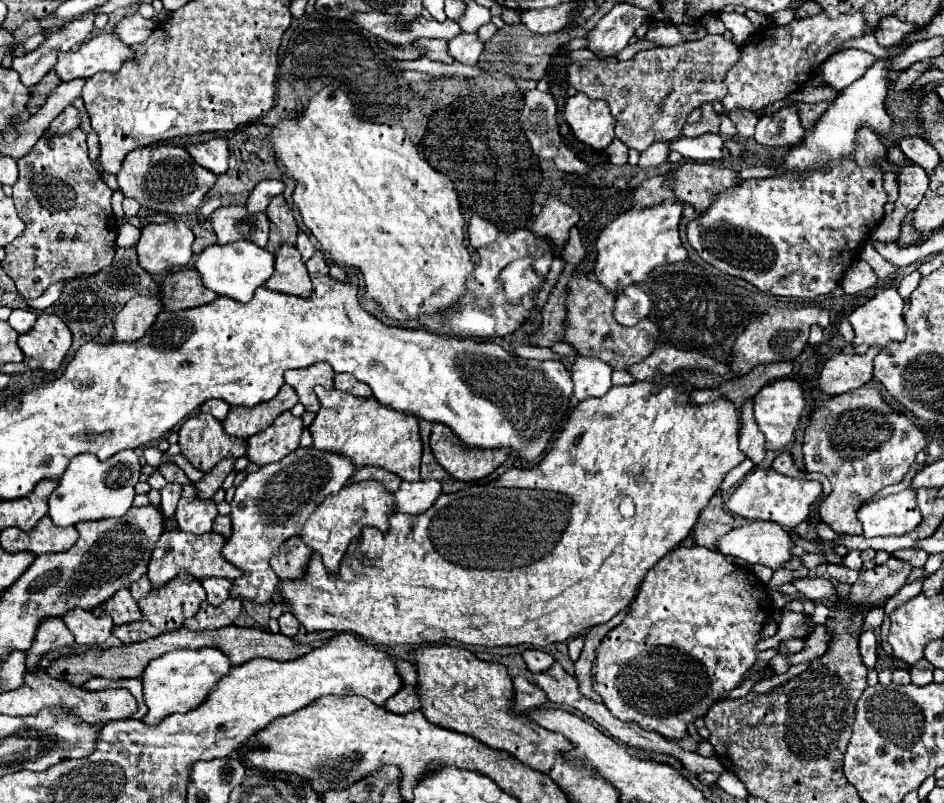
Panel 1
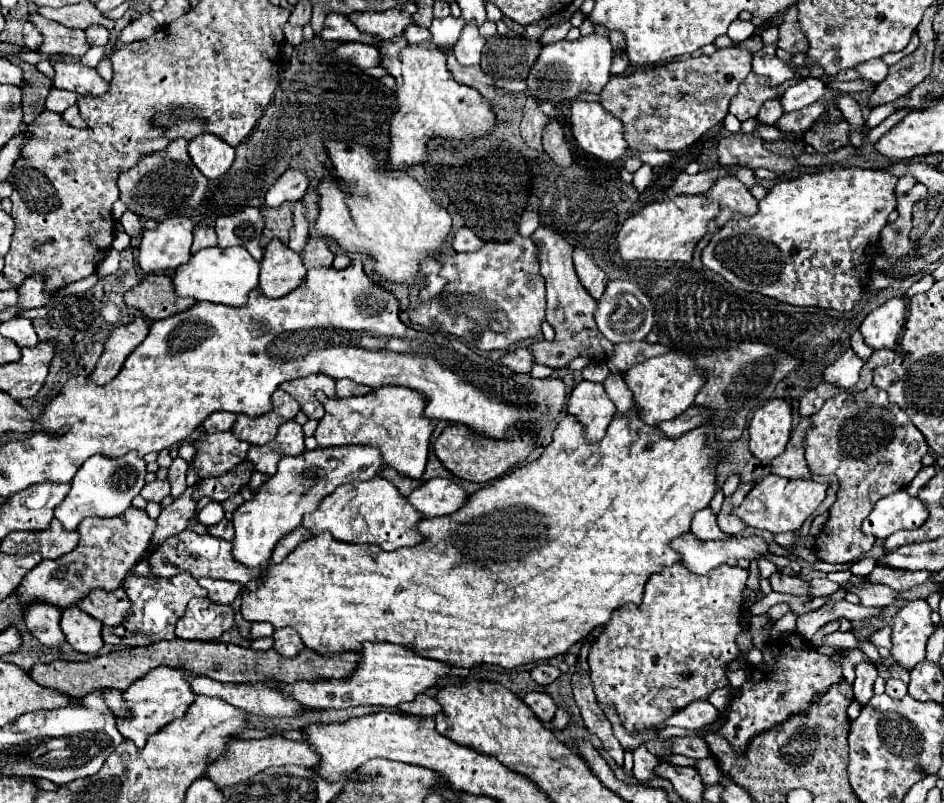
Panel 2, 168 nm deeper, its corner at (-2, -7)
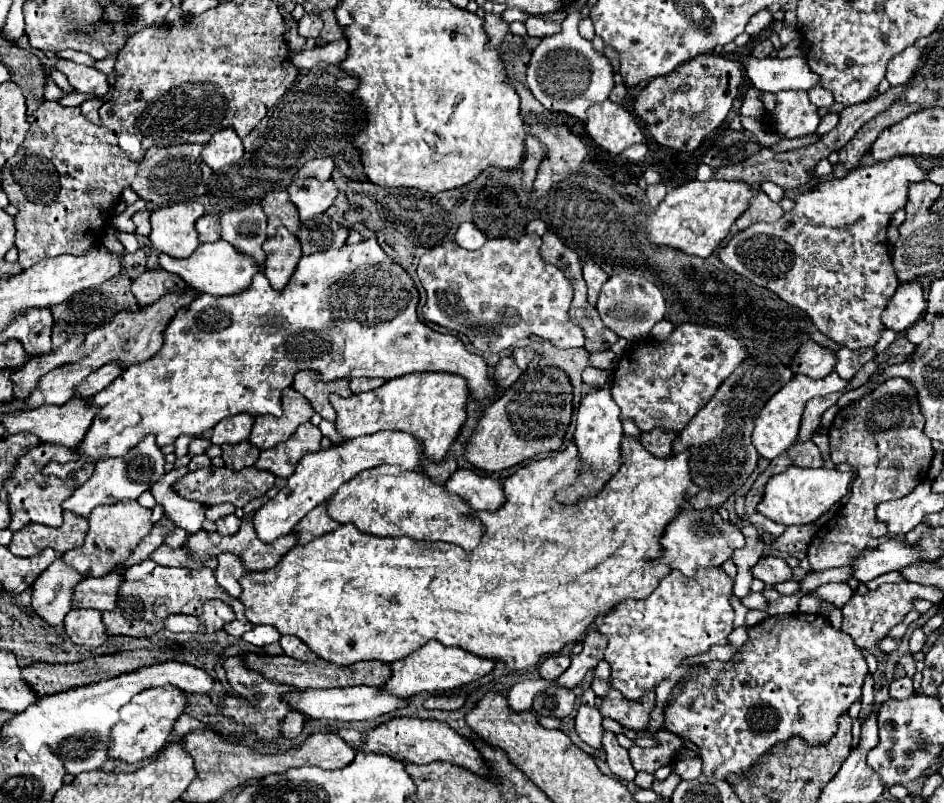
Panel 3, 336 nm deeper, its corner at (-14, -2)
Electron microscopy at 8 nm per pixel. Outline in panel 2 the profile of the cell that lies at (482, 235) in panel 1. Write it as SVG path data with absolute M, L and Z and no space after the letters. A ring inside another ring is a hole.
M468 227L458 229L456 235L454 235L454 239L452 239L452 247L454 247L454 251L458 251L458 253L478 251L482 245L484 245L484 241L478 239L476 233L474 233L472 229L468 229Z

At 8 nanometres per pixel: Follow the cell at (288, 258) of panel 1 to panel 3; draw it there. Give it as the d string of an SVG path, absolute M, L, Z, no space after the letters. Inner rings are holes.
M278 228L276 236L266 240L264 252L266 252L266 262L264 262L266 278L270 280L274 290L284 290L302 258L302 248L298 238L290 234L286 228Z

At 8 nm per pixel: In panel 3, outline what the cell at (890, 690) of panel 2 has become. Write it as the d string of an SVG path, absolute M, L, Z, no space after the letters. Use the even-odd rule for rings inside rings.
M908 676L904 678L896 678L892 684L890 684L890 698L896 698L896 700L902 700L902 698L908 698L914 694L914 688L912 688L912 680Z

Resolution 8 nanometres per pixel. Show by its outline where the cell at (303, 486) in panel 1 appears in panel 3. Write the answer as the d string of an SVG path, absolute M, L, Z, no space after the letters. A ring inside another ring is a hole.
M380 432L354 440L344 440L340 444L332 444L326 450L308 452L296 464L294 474L288 478L288 484L270 498L260 510L254 512L252 524L256 536L264 544L272 544L280 536L288 536L294 526L318 504L326 502L332 492L336 492L346 480L352 480L356 474L368 468L376 468L380 464L396 464L402 470L420 470L422 460L422 444L416 444L414 438L406 432Z

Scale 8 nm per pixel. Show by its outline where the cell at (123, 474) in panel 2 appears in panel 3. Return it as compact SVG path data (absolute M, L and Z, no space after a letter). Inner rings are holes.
M146 436L140 444L136 444L134 448L128 450L126 456L120 458L106 458L102 462L96 464L92 478L82 484L70 498L66 498L62 502L64 510L74 512L76 516L88 518L88 514L96 508L96 506L110 506L122 500L136 500L142 492L150 490L150 486L164 474L164 456L160 452L160 448L156 446L154 436Z

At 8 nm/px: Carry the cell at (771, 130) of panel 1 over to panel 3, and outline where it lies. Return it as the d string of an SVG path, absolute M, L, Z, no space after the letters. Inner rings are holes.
M814 88L812 92L810 92L810 100L820 108L820 106L832 106L834 104L834 96L826 90L826 88Z

